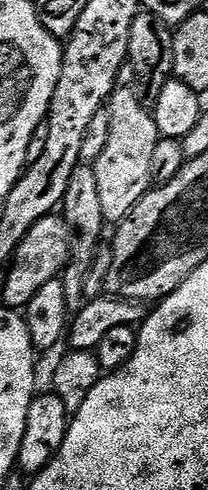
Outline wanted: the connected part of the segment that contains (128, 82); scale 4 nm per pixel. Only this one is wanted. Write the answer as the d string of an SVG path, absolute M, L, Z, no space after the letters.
M124 65L117 73L115 88L105 110L109 113L109 141L105 141L105 150L93 164L97 173L97 194L101 197L101 213L108 224L118 225L127 218L127 214L141 201L141 197L151 190L153 184L149 169L153 160L153 149L157 149L160 133L155 124L155 116L145 105L141 105L137 84L139 78L130 65Z

